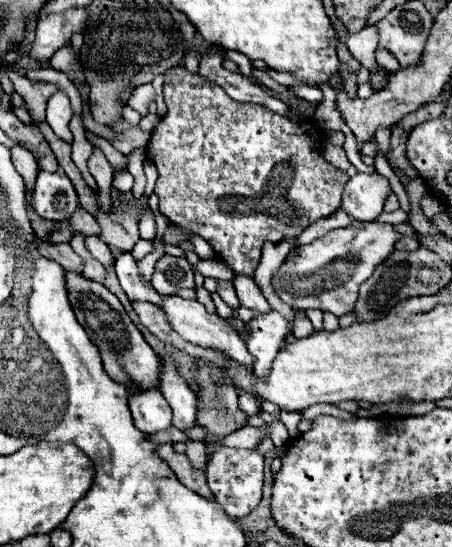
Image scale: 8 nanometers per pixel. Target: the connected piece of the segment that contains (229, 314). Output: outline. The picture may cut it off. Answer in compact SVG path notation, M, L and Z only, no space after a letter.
M215 292L213 294L213 302L215 302L215 306L217 306L217 314L223 318L223 320L231 320L233 318L233 308L229 308L223 300L221 300L221 296Z

